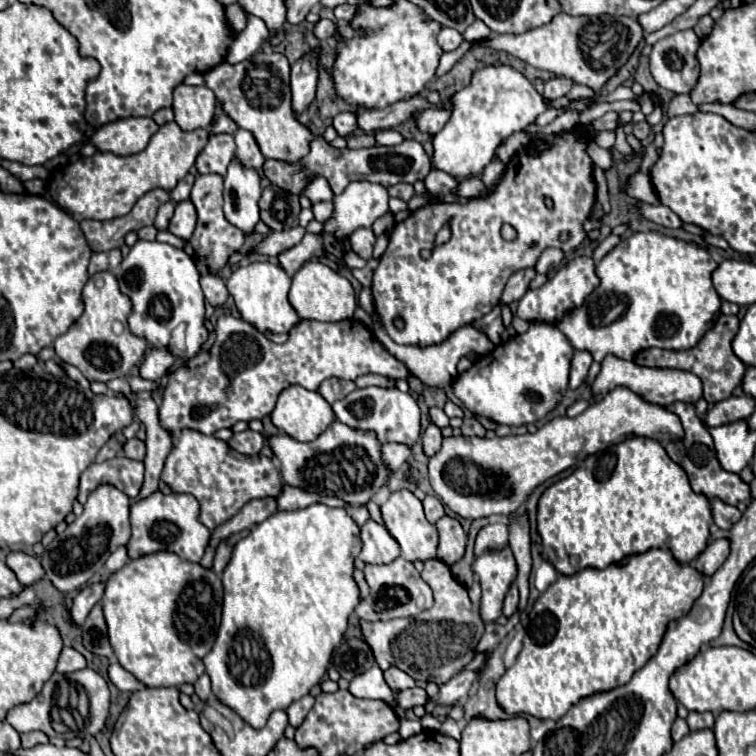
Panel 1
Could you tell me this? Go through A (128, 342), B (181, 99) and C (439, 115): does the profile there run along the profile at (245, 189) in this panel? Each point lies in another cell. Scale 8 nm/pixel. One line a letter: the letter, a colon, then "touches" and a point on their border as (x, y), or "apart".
A: apart
B: apart
C: apart

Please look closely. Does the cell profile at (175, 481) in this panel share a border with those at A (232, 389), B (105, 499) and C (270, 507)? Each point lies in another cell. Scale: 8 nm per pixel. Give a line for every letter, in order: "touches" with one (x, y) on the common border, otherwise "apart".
A: touches (192, 430)
B: apart
C: touches (241, 508)

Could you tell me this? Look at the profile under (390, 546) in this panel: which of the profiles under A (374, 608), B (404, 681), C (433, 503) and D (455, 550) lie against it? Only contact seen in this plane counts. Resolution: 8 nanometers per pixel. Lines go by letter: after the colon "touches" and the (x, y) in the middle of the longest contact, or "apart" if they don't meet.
A: touches (383, 563)
B: apart
C: apart
D: apart

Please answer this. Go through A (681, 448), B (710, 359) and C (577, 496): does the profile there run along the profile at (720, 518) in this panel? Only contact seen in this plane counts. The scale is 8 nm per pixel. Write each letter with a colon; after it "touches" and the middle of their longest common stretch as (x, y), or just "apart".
A: touches (723, 501)
B: apart
C: touches (711, 511)

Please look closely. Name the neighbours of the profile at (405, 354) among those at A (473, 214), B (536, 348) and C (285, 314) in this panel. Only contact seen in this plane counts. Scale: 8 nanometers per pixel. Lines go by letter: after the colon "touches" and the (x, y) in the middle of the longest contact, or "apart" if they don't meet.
A: touches (411, 344)
B: touches (487, 352)
C: apart

